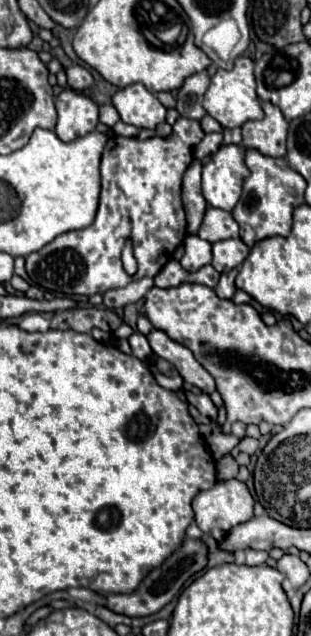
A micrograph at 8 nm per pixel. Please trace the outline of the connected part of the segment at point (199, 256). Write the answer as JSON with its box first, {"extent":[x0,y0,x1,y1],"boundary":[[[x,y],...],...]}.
{"extent":[181,235,211,273],"boundary":[[[187,235],[187,239],[185,239],[185,255],[181,259],[183,269],[193,273],[193,271],[201,269],[207,263],[211,263],[211,243],[203,241],[197,235]]]}

